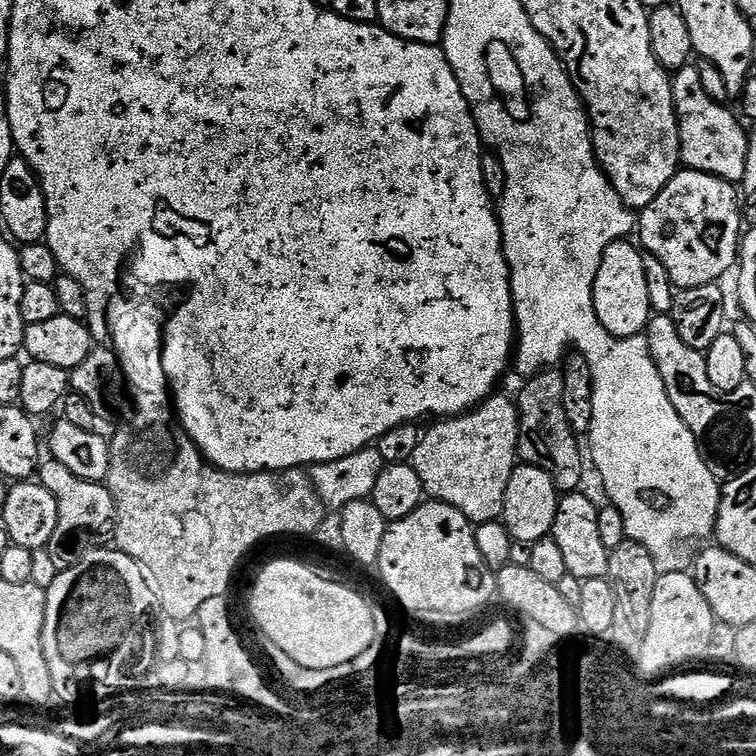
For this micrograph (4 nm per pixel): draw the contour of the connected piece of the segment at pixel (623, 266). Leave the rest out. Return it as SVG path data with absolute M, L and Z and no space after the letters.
M625 238L606 246L602 266L598 266L598 278L594 278L594 310L598 314L598 322L602 322L610 334L621 338L640 336L653 315L650 290L646 290L646 270L642 266L644 252L632 242Z

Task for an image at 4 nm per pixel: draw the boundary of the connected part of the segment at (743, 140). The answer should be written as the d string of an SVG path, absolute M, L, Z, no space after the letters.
M699 67L681 68L671 77L676 121L680 127L680 158L685 169L705 172L739 185L746 169L748 132L721 101L710 98L702 87Z

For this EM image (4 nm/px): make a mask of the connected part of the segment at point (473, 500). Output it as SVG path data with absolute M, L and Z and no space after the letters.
M493 394L488 399L483 400L481 404L477 404L471 412L466 412L462 416L455 418L444 418L436 424L432 429L425 431L418 442L418 450L414 450L411 458L411 465L414 470L418 470L418 478L422 478L422 486L424 494L428 500L437 500L446 506L454 506L454 510L462 510L462 514L466 514L466 518L472 521L473 525L490 523L499 521L504 514L504 503L506 502L506 486L510 486L510 474L514 474L518 463L518 438L520 437L520 410L515 399L512 400L508 396L500 396L501 394Z

